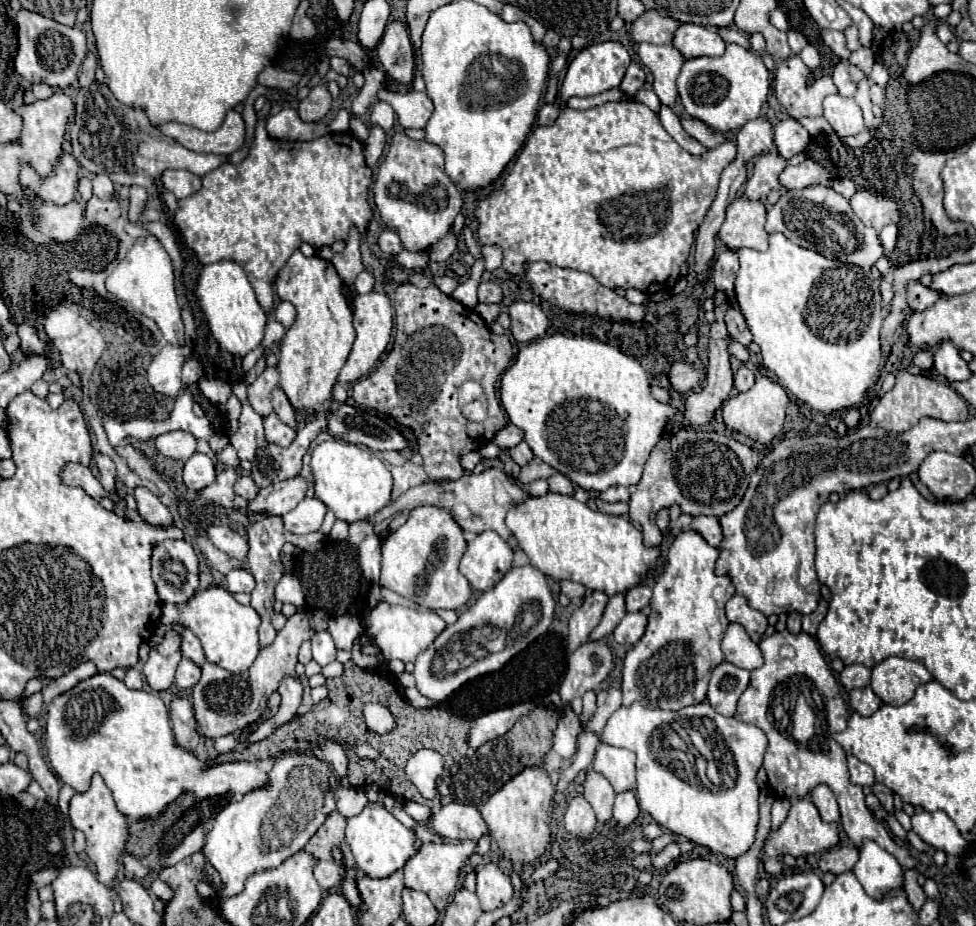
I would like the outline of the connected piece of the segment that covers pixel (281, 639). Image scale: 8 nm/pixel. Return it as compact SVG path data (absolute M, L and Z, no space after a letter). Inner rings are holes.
M292 614L286 620L286 626L278 632L276 640L272 646L262 648L258 658L252 662L252 666L244 672L232 674L222 670L220 666L206 662L202 666L202 678L200 682L192 688L192 704L194 704L194 718L200 726L200 732L208 740L216 740L226 734L234 734L238 730L248 728L254 724L266 710L268 706L268 696L272 696L280 684L280 680L290 674L294 676L294 666L296 666L296 654L298 648L304 640L310 636L310 626L306 614Z

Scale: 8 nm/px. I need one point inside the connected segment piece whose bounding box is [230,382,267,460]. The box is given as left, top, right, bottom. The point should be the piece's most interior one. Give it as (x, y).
(250, 435)

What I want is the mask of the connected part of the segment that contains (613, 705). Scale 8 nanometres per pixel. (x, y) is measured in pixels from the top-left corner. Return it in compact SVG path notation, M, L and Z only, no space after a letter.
M604 688L598 692L598 708L594 718L584 726L584 730L592 730L596 734L602 732L606 720L612 716L614 710L622 706L622 690L620 688Z

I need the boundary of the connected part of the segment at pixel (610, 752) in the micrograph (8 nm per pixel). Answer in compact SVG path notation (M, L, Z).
M600 744L596 748L596 756L592 768L598 770L614 788L616 794L634 790L636 786L636 758L634 752L624 748L614 748L608 744Z

